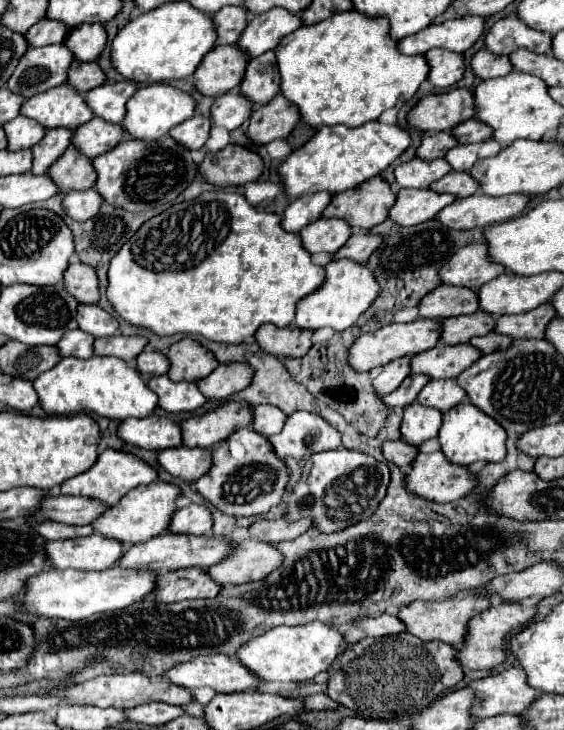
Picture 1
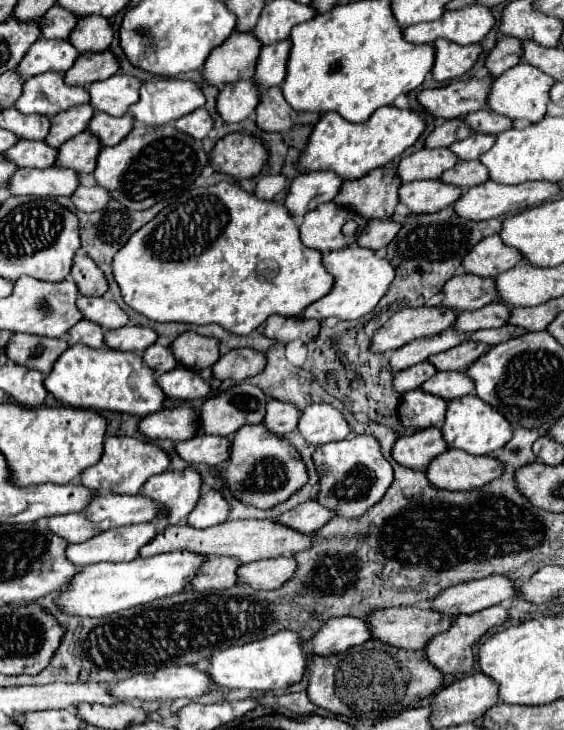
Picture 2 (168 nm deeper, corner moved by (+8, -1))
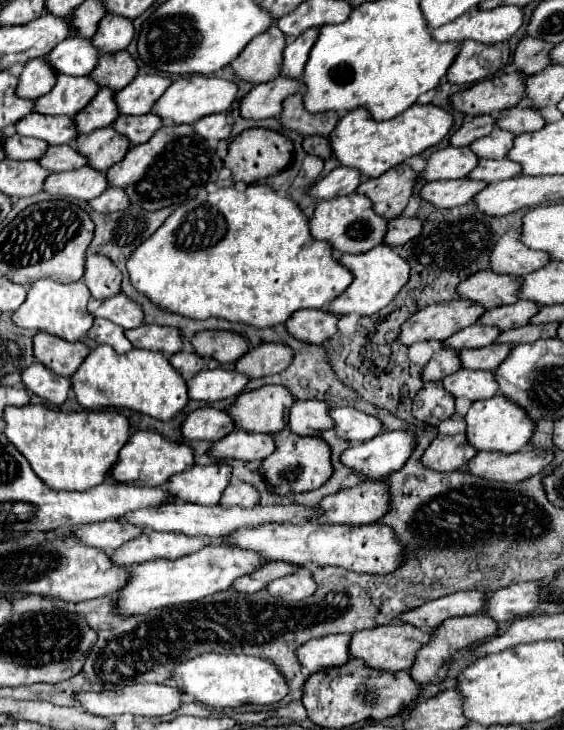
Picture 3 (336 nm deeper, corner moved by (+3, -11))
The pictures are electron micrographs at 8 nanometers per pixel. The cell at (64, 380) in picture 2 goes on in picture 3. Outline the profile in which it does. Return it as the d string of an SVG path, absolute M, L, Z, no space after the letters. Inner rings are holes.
M97 346L79 370L71 376L73 390L77 402L85 410L99 410L105 406L115 408L131 408L135 412L143 412L157 420L171 420L179 414L189 402L187 382L175 368L171 368L169 356L159 350L139 350L117 354L111 346Z

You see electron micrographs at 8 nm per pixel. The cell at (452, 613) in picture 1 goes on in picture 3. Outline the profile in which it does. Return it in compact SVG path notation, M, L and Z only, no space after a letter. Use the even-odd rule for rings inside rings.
M391 622L379 628L371 628L371 630L361 630L355 632L351 636L349 642L349 658L355 660L363 660L369 664L369 668L375 670L385 670L385 672L399 672L399 670L409 670L417 650L427 644L431 638L431 634L427 630L415 628L411 624L401 624L401 622Z

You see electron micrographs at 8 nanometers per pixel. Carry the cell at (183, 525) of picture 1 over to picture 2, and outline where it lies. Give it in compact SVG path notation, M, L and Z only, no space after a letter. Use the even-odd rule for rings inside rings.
M210 490L200 496L198 506L194 506L194 510L188 514L186 524L194 528L210 528L224 522L228 516L228 510L230 510L228 502L218 492Z

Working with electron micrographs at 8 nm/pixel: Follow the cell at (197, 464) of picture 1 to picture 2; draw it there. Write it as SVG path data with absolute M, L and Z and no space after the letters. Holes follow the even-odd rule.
M198 434L190 440L178 442L176 454L190 466L208 464L216 468L228 458L228 446L230 446L230 438Z

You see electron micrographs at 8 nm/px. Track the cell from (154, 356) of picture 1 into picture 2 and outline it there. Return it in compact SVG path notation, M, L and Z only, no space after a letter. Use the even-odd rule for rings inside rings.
M154 342L154 344L142 354L142 358L144 358L144 364L146 364L148 368L156 370L156 374L162 374L162 372L168 372L168 370L176 368L176 360L174 360L170 348L168 348L168 346L162 346L162 344L158 344L158 342Z

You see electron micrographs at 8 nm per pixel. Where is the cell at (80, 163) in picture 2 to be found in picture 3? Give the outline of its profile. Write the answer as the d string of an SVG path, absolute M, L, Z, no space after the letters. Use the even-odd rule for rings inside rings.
M107 126L93 130L91 136L81 134L75 146L83 156L87 156L91 168L99 172L107 172L113 164L123 160L123 156L131 148L131 142L127 140L127 136L119 136L119 132Z

